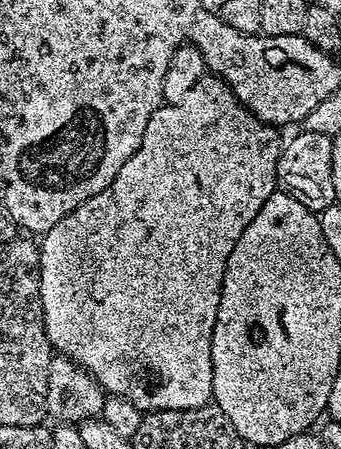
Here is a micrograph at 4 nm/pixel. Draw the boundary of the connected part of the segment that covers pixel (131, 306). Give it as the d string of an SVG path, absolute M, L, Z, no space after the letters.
M208 73L203 76L201 81L197 81L197 85L193 85L193 89L189 89L189 93L185 97L181 97L181 101L164 103L163 106L155 110L153 117L149 117L149 125L145 125L145 137L142 145L137 149L137 153L133 153L133 157L129 157L129 161L125 161L125 165L121 165L121 173L117 173L117 177L110 185L105 189L101 189L101 193L97 193L97 197L89 197L89 201L77 205L77 209L73 209L73 213L61 217L61 221L57 221L57 225L53 225L53 229L42 232L41 242L39 243L39 268L41 269L41 305L43 306L43 320L47 330L47 339L58 354L65 356L66 359L71 359L77 366L83 367L89 372L102 385L107 395L119 395L123 399L128 399L139 411L144 413L188 411L189 409L206 407L212 402L213 361L211 360L211 338L213 337L213 325L217 321L217 305L221 305L221 289L225 281L225 269L229 261L229 253L233 253L233 245L237 245L237 241L241 241L241 233L245 233L245 229L249 229L249 221L253 221L253 217L257 217L257 213L261 213L261 205L265 205L265 201L269 201L269 197L277 190L277 161L281 150L279 135L280 132L272 127L270 123L262 123L256 115L249 113L249 109L245 109L241 105L241 101L231 92L224 79L218 79L216 75Z

